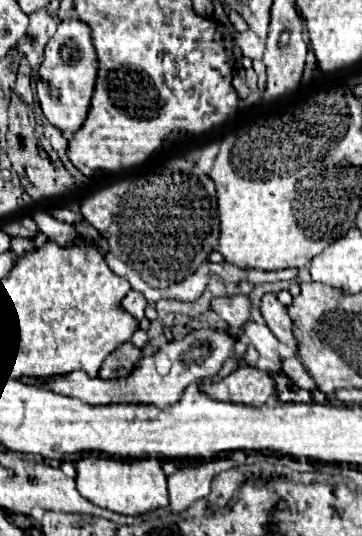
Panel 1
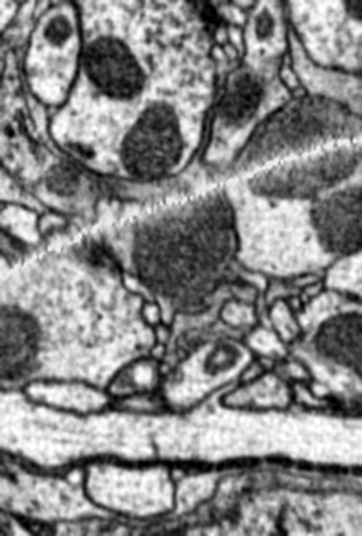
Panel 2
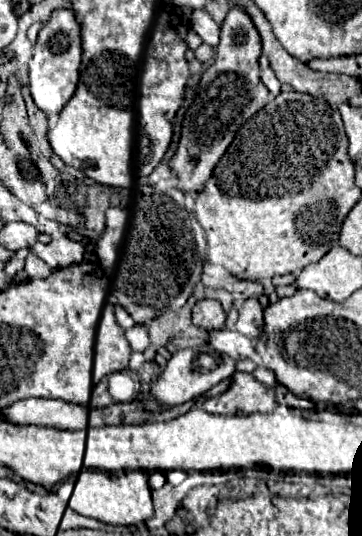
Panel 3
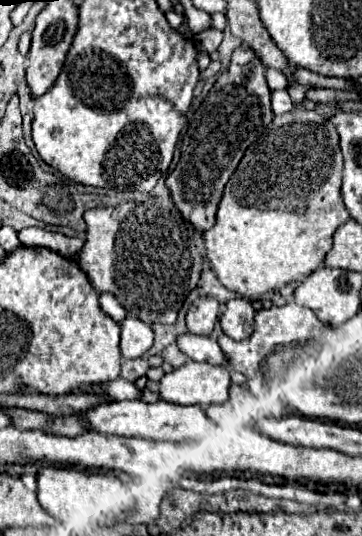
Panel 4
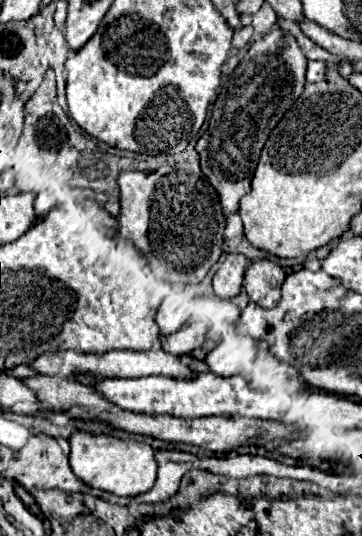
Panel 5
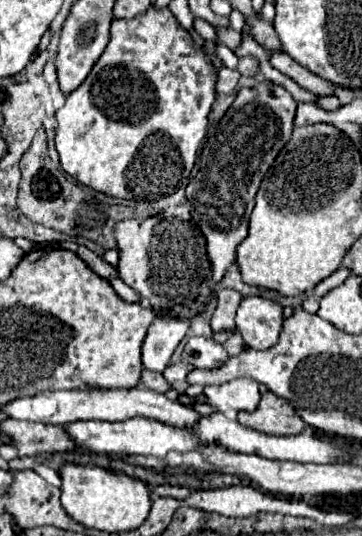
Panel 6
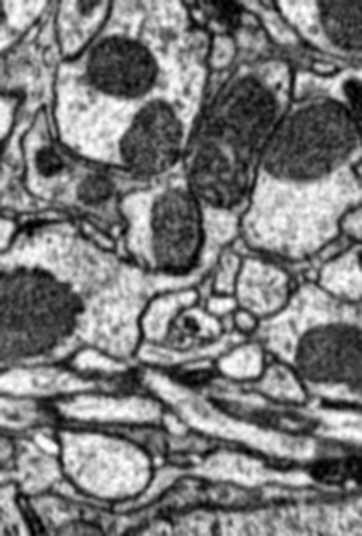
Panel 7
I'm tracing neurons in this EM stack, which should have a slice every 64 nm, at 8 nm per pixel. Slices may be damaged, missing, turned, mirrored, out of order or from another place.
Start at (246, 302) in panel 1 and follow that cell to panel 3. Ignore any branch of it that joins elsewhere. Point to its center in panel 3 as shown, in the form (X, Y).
(208, 314)

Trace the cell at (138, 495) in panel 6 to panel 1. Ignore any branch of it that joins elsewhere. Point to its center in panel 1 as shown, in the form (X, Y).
(130, 487)

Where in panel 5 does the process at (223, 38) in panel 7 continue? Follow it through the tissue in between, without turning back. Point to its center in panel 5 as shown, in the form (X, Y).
(241, 36)

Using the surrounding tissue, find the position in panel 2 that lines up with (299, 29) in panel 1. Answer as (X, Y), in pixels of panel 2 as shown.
(281, 7)

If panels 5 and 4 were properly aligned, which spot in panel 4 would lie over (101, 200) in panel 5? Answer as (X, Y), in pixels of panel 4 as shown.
(71, 236)

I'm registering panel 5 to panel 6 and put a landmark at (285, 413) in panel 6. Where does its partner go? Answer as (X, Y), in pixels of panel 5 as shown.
(285, 371)

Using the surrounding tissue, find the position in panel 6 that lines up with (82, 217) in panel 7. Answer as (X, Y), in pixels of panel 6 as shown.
(82, 244)

